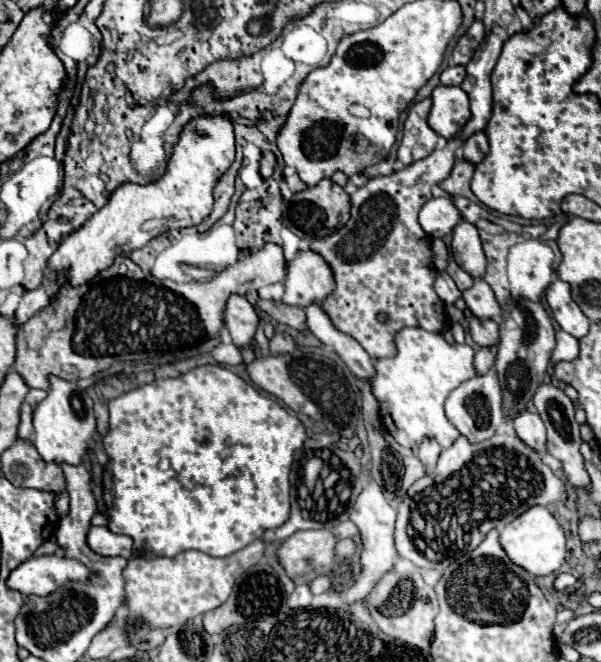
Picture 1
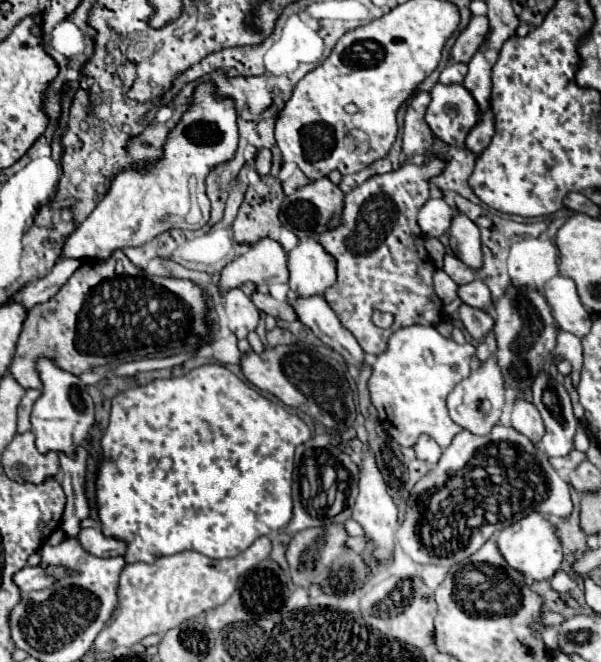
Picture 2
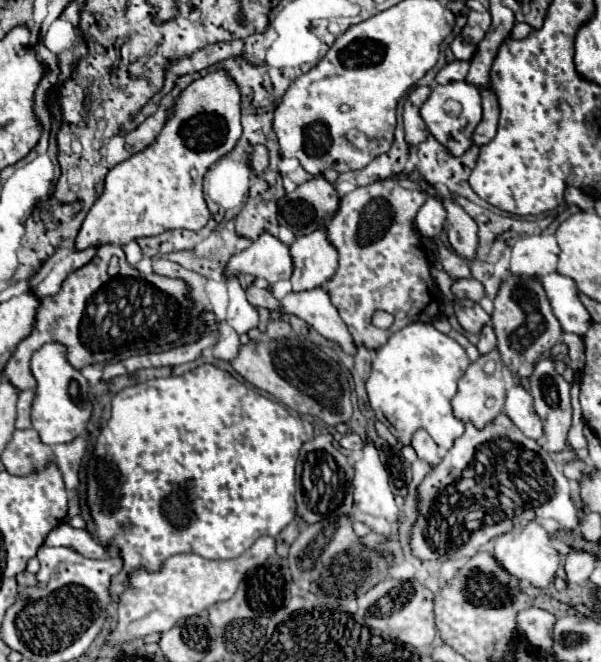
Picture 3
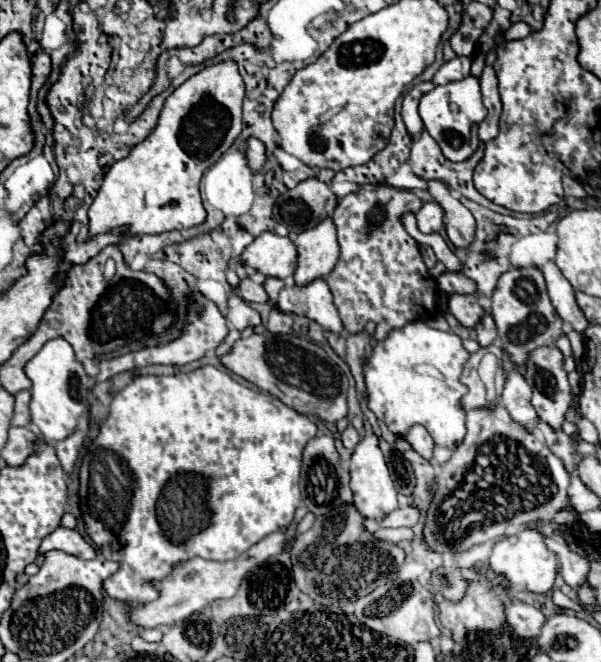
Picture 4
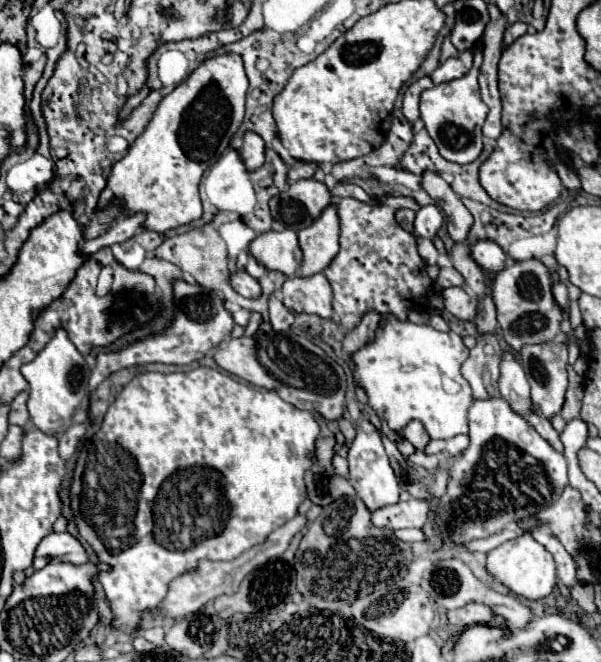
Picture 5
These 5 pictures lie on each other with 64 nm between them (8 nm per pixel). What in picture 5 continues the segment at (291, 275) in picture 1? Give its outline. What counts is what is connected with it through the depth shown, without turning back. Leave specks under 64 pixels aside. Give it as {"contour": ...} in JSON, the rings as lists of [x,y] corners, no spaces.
{"contour":[[[328,206],[312,226],[298,232],[298,246],[302,250],[300,276],[314,276],[338,254],[338,232],[340,222],[336,220],[336,208]]]}

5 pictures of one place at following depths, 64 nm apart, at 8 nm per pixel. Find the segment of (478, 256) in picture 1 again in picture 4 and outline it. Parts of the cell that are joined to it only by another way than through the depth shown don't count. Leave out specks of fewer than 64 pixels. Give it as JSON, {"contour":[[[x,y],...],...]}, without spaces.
{"contour":[[[438,180],[428,182],[428,192],[444,208],[444,224],[450,242],[460,250],[468,250],[476,232],[476,220],[470,210],[464,208],[460,200],[450,194],[448,186]]]}

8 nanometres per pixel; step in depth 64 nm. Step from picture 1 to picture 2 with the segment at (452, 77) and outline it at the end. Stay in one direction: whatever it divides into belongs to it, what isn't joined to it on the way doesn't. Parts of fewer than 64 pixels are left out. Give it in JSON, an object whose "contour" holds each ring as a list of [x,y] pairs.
{"contour":[[[450,64],[440,72],[440,84],[462,84],[466,70],[468,70],[466,64]]]}

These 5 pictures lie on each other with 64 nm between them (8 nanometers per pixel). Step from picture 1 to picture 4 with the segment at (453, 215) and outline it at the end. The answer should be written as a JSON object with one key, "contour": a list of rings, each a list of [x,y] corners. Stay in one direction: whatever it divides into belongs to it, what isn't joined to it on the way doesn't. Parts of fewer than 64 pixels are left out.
{"contour":[[[430,200],[430,202],[424,202],[424,206],[416,214],[416,218],[418,218],[418,230],[420,232],[424,232],[424,234],[438,232],[444,224],[444,210],[438,202]]]}

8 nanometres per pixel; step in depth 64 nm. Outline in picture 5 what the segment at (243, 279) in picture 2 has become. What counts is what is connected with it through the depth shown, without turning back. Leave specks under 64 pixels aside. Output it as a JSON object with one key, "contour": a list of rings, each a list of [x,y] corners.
{"contour":[[[288,228],[282,232],[270,230],[258,234],[254,242],[248,246],[248,252],[266,270],[282,272],[284,276],[296,276],[302,260],[296,234]]]}

